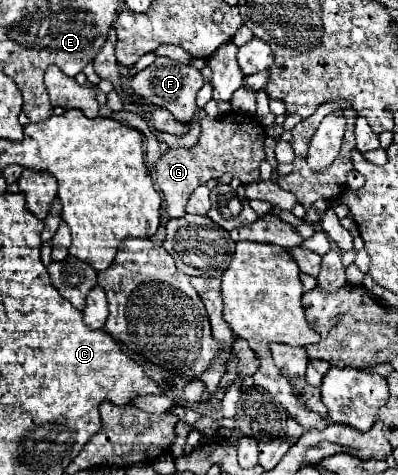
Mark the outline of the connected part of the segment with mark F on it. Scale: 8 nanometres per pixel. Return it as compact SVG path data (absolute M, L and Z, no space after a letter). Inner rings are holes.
M164 60L164 62L154 62L148 68L144 68L142 72L138 72L136 76L132 76L128 80L128 86L132 88L132 92L138 98L146 100L148 104L166 106L166 110L170 110L176 120L190 122L194 112L196 112L196 94L204 86L204 80L196 68L190 68L186 64L180 64L180 62Z

